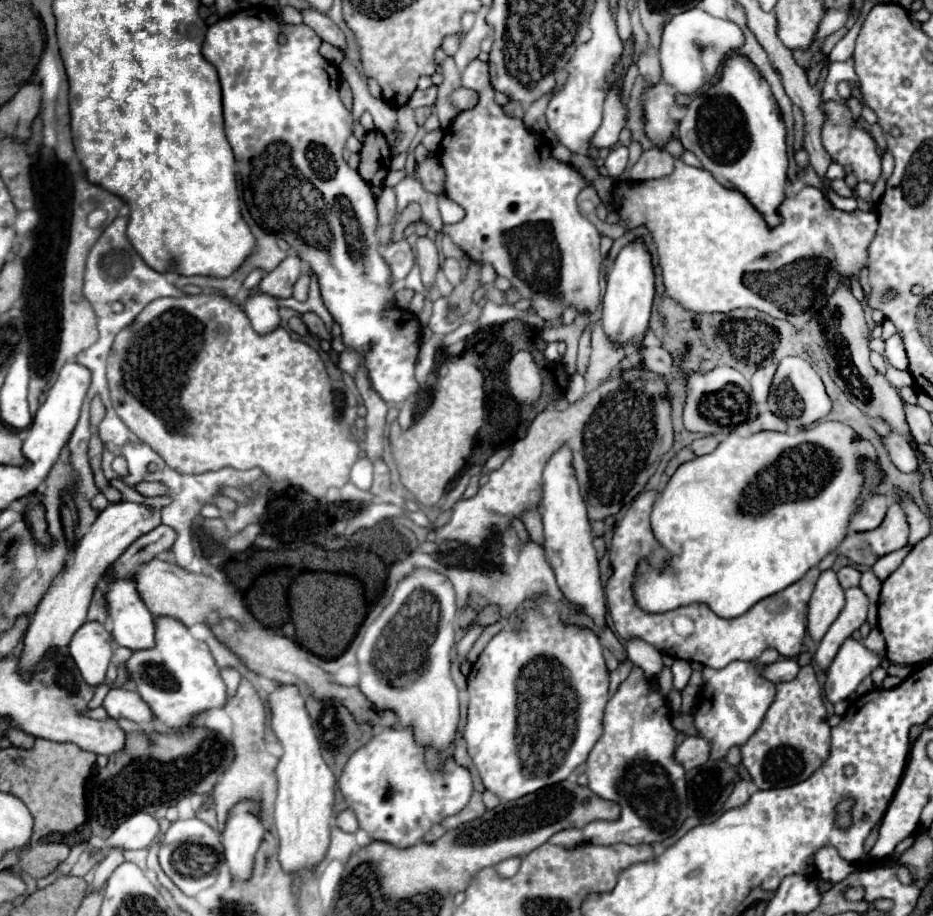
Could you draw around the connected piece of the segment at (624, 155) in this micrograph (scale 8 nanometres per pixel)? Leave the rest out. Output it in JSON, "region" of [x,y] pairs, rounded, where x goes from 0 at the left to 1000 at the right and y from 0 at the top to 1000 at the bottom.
{"region":[[[662,158],[654,165],[654,169],[650,171],[650,184],[652,184],[652,191],[656,195],[662,195],[669,187],[671,187],[671,180],[673,180],[673,160],[669,158]]]}

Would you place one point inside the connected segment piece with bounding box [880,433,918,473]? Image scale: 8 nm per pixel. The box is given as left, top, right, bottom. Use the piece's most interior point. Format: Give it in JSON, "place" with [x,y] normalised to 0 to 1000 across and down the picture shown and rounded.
{"place":[964,490]}

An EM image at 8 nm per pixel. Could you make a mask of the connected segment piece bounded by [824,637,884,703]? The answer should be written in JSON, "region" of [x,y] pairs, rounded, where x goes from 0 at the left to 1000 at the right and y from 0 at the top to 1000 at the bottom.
{"region":[[[909,695],[900,704],[890,730],[885,733],[885,761],[892,767],[907,763],[945,722],[947,717],[943,713],[932,711],[922,700]]]}

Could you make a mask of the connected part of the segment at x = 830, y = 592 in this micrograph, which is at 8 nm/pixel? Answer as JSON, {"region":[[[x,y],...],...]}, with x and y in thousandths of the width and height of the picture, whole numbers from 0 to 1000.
{"region":[[[892,621],[881,623],[866,658],[866,689],[877,702],[905,663],[905,643]]]}

